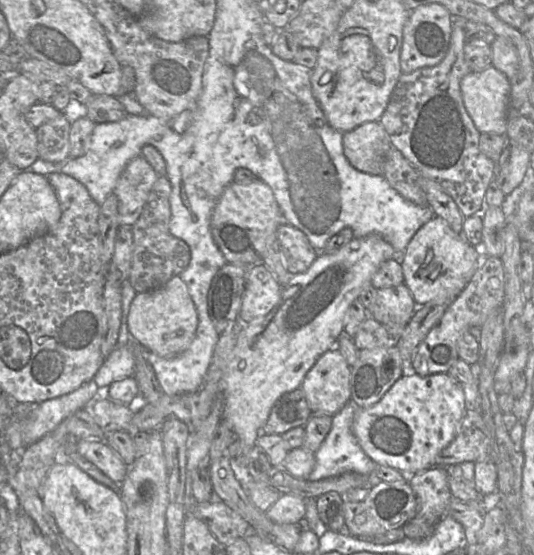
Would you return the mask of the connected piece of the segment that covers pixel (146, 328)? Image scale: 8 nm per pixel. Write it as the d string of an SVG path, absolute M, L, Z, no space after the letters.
M180 276L165 285L135 295L129 309L128 328L131 338L152 353L163 358L174 358L191 345L198 327L198 313L188 286Z

